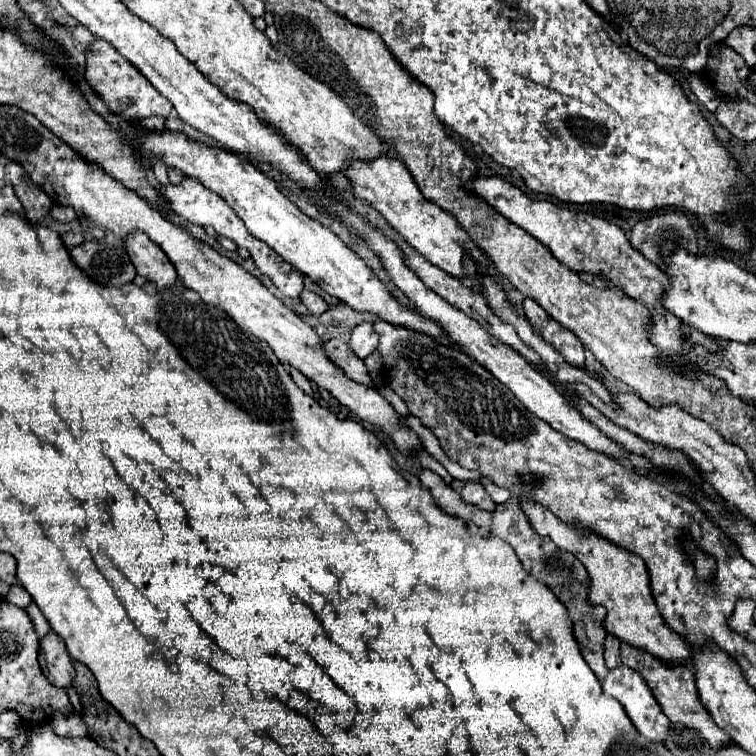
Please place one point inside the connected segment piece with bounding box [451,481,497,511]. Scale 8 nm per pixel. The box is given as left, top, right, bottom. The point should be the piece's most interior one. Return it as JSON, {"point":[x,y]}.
{"point":[473,492]}

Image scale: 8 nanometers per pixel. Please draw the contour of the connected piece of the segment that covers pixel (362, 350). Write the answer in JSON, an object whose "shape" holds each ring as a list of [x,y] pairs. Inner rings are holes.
{"shape":[[[373,323],[357,325],[349,341],[349,345],[355,349],[355,355],[359,355],[359,359],[365,359],[367,355],[371,355],[377,349],[377,343],[379,343],[379,335],[375,333]]]}

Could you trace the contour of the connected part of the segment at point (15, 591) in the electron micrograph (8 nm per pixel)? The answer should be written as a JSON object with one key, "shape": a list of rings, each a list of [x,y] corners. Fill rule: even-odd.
{"shape":[[[13,585],[11,587],[11,593],[7,595],[7,601],[11,601],[11,603],[15,603],[17,607],[21,607],[21,609],[25,609],[25,607],[29,607],[31,605],[31,595],[21,587],[21,585]]]}

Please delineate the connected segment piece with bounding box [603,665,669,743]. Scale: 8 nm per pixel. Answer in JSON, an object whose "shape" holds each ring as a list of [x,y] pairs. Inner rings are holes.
{"shape":[[[625,665],[611,669],[607,679],[603,681],[603,691],[623,705],[629,719],[643,737],[659,743],[665,741],[665,737],[669,735],[669,719],[661,711],[649,685],[637,671]]]}

